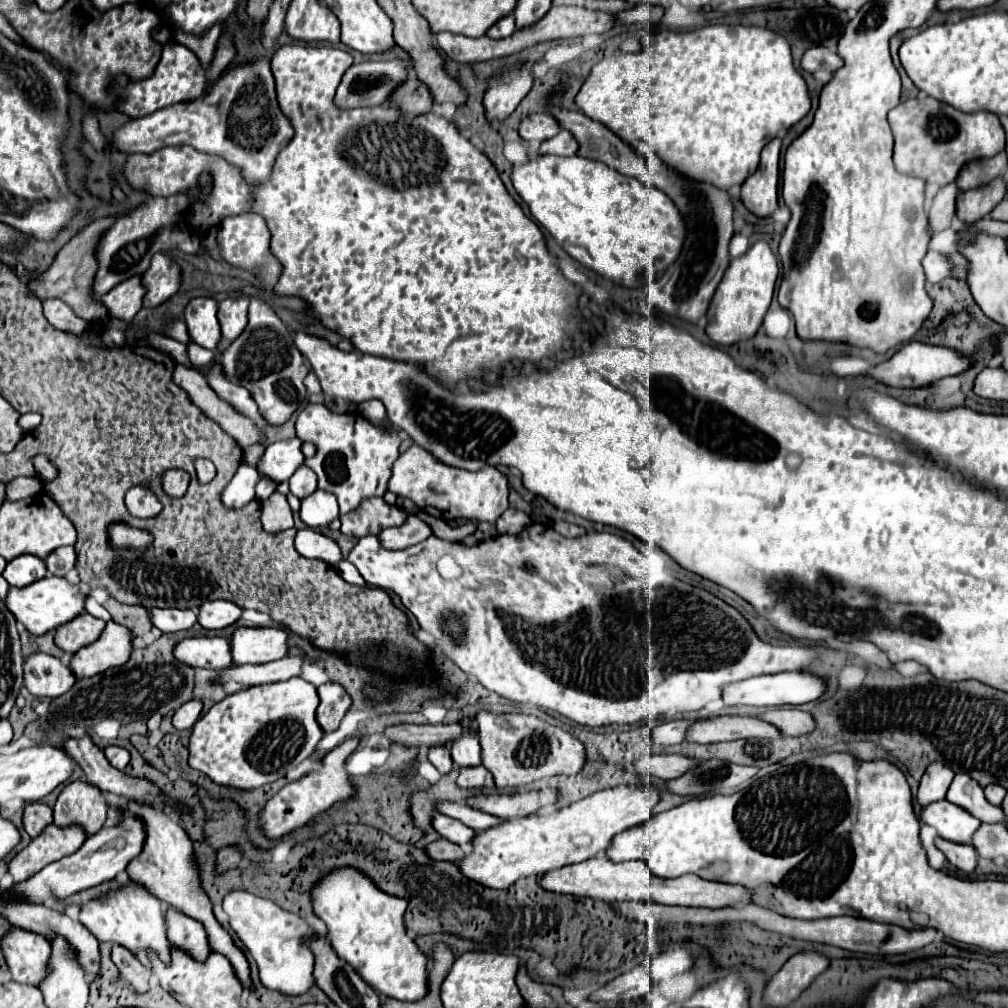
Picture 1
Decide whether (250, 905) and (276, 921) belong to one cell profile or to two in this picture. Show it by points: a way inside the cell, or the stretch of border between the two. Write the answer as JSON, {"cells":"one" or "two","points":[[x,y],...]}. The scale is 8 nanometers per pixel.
{"cells":"one","points":[[259,923]]}

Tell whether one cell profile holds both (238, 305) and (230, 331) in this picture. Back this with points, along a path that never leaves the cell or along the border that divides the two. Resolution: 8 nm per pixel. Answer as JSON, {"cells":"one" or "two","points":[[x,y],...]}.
{"cells":"one","points":[[233,318]]}

